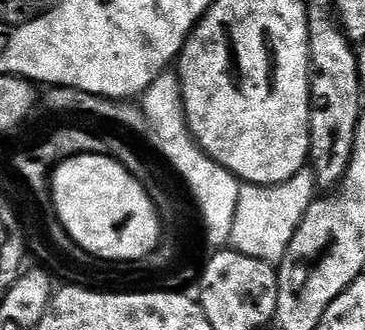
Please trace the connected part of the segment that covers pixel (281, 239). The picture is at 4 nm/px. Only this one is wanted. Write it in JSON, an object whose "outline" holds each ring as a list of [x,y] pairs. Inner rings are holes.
{"outline":[[[309,167],[278,185],[242,184],[239,207],[235,207],[235,223],[231,223],[229,245],[243,255],[251,255],[251,259],[280,263],[318,189],[314,173]]]}

